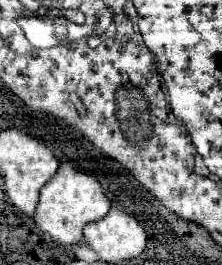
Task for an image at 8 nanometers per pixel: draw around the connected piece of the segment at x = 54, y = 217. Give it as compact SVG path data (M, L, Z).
M62 163L56 175L40 191L40 201L34 213L34 221L56 243L76 245L82 241L84 225L102 219L108 211L110 211L110 199L104 195L100 181L94 175L82 173L68 163Z

